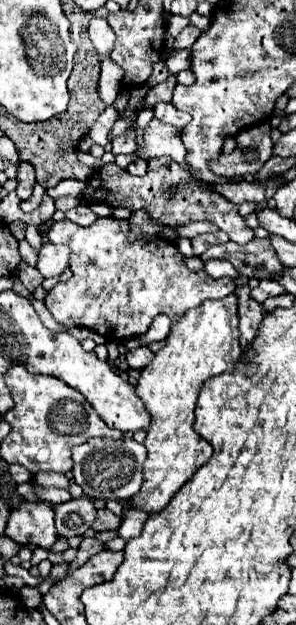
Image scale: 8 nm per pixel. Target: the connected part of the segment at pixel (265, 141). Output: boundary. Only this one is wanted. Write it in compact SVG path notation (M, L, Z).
M270 123L252 125L236 137L236 149L230 155L220 155L216 163L212 163L212 171L216 175L256 175L260 167L272 157L272 139L266 133L270 131Z

